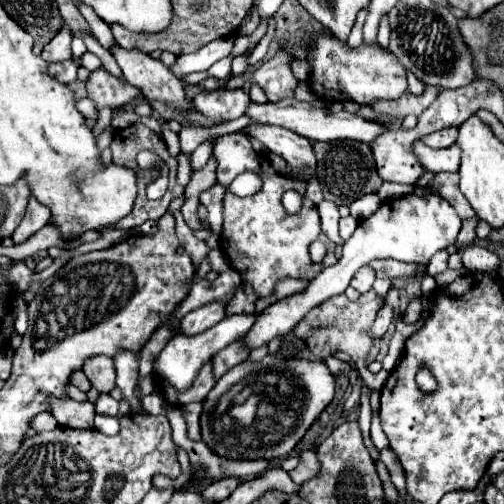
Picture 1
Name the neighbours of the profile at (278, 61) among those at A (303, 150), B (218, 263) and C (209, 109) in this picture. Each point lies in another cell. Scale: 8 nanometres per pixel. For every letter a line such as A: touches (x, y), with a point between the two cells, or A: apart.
A: apart
B: apart
C: touches (233, 89)

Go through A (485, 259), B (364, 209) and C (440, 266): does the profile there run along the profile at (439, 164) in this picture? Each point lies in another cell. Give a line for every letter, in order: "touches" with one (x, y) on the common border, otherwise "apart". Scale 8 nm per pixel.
A: apart
B: apart
C: apart

